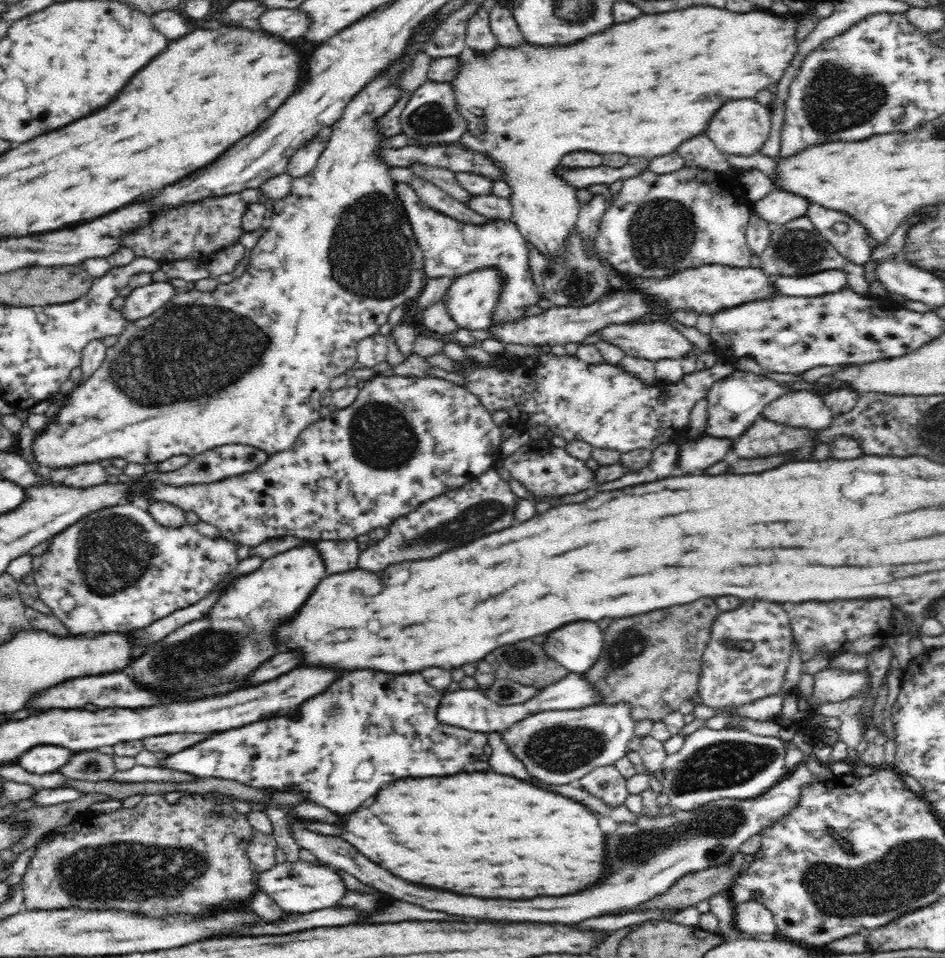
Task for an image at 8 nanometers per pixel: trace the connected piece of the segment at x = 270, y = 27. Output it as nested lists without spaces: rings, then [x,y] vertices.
[[[275,8],[262,14],[258,24],[274,36],[288,36],[294,41],[305,38],[305,34],[310,30],[311,18],[299,8]]]

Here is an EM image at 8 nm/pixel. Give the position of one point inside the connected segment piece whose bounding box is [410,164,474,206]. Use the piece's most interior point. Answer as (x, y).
(446, 179)

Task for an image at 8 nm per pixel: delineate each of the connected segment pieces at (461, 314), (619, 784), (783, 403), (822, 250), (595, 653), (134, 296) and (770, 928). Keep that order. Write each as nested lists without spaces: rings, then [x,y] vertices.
[[[482,269],[454,279],[442,296],[441,302],[446,305],[446,311],[454,319],[458,329],[486,330],[490,327],[490,316],[498,302],[498,294],[502,288],[500,271]]]
[[[615,765],[593,768],[584,778],[579,780],[580,786],[599,798],[609,807],[629,804],[631,796],[626,786],[626,779]]]
[[[794,391],[767,404],[761,415],[787,426],[826,430],[831,427],[835,414],[822,400],[816,393]]]
[[[807,215],[791,220],[790,222],[775,226],[771,242],[759,254],[760,268],[773,277],[801,277],[810,276],[817,272],[828,269],[843,269],[847,274],[849,286],[860,295],[870,296],[869,282],[864,278],[864,267],[855,265],[852,261],[845,259],[841,254],[816,230],[814,223]]]
[[[574,622],[550,632],[544,640],[544,654],[558,660],[570,673],[584,674],[600,658],[604,634],[596,622]]]
[[[153,282],[135,288],[125,298],[120,313],[126,322],[146,318],[164,306],[177,291],[171,283],[166,282]]]
[[[756,901],[734,903],[733,920],[735,932],[743,938],[772,938],[777,934],[772,913]]]

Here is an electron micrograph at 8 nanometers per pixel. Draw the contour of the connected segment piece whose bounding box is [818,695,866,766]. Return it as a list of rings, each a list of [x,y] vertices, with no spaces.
[[[866,695],[837,703],[824,703],[818,708],[818,712],[825,717],[839,719],[840,725],[836,728],[839,740],[844,741],[848,745],[848,756],[844,758],[844,762],[854,766],[861,765],[861,753],[856,750],[856,747],[862,742],[864,735],[859,716],[864,700],[866,700]]]

